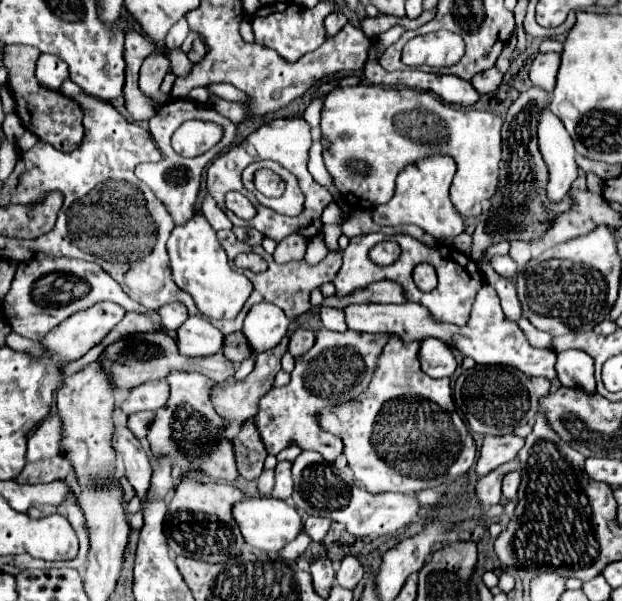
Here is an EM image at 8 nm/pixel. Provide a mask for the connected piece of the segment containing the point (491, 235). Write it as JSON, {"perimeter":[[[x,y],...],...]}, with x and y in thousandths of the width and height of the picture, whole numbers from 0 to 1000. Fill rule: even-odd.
{"perimeter":[[[852,146],[849,153],[836,156],[836,163],[820,176],[814,200],[807,206],[807,270],[804,270],[804,293],[801,293],[801,316],[788,329],[788,349],[781,363],[772,363],[765,373],[765,386],[759,389],[759,419],[756,429],[768,433],[772,423],[801,403],[823,403],[842,399],[855,403],[881,386],[887,369],[913,353],[923,343],[923,329],[910,323],[900,336],[881,333],[878,306],[881,306],[881,280],[871,266],[862,233],[862,203],[865,203],[865,180],[878,176],[878,153],[868,146]]]}

